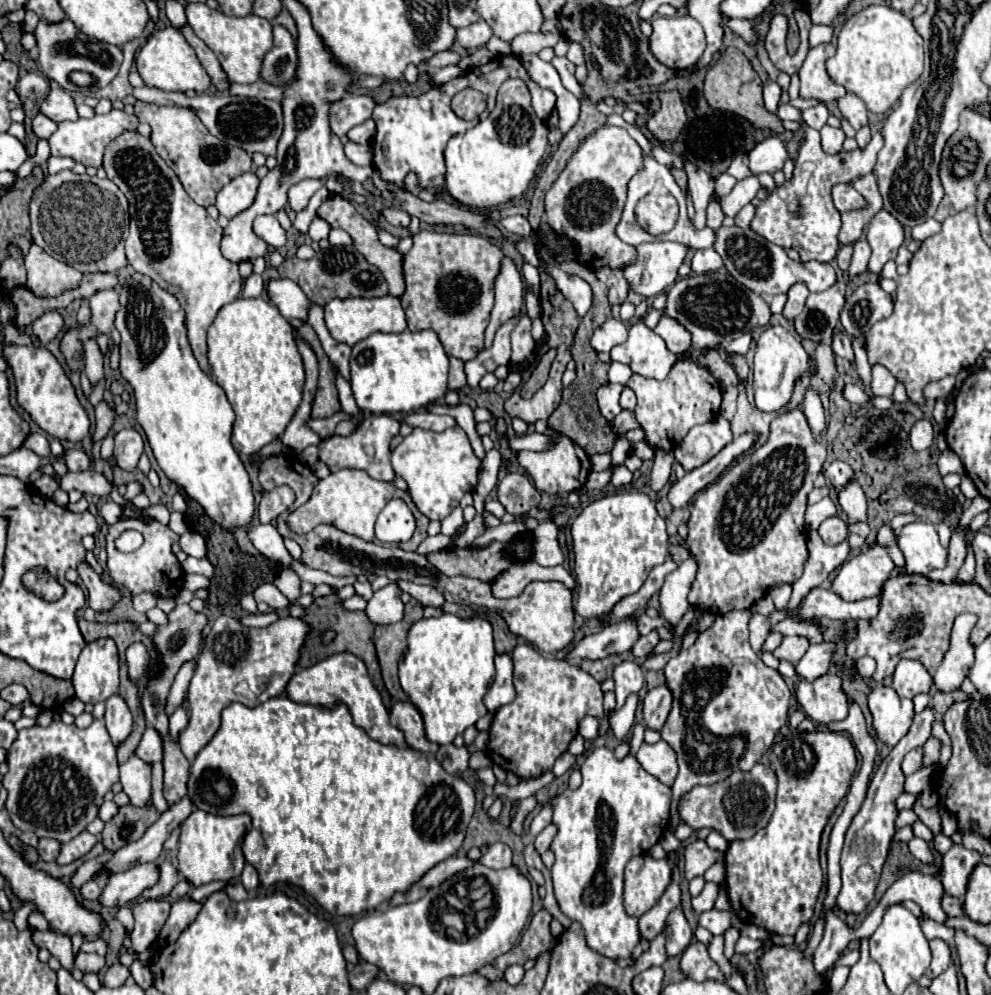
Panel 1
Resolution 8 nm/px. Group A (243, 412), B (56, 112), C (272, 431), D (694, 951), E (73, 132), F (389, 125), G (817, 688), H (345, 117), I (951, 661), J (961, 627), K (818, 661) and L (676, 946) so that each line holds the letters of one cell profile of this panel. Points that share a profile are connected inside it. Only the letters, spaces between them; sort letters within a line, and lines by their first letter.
A C
B
D
E
F
G
H
I J
K
L

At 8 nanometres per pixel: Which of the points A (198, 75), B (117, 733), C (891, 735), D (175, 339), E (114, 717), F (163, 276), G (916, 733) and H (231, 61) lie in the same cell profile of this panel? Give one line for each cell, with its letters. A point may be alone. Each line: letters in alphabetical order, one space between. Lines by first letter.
A
B E
C
D
F
G
H

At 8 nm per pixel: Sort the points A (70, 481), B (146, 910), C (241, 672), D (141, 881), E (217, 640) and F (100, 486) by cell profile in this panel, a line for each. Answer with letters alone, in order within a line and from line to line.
A F
B
C E
D

